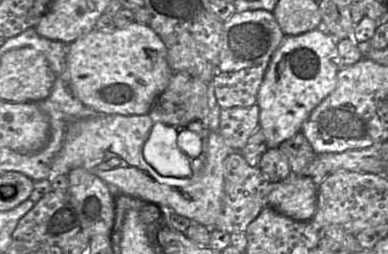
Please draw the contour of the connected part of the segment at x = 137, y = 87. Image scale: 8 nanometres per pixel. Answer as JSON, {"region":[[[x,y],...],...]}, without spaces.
{"region":[[[136,21],[113,31],[94,29],[70,43],[66,67],[69,89],[77,99],[98,113],[121,115],[149,113],[174,73],[163,40],[149,25]]]}

